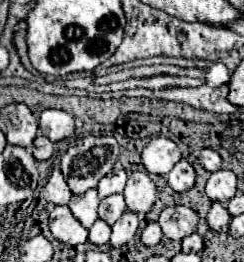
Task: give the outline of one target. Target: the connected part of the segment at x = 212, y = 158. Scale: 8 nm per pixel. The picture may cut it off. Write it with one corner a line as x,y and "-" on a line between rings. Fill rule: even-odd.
203,148
199,154
199,164
207,170
207,172
215,172
221,168
221,156
211,150
211,148

